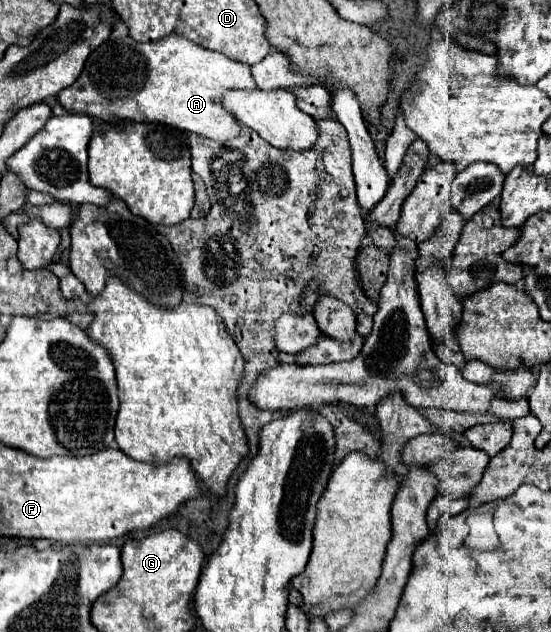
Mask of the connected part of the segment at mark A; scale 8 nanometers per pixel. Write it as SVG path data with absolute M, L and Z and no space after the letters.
M169 35L153 43L123 37L99 45L89 55L79 79L63 89L55 101L71 113L87 113L101 121L155 121L215 141L229 141L243 127L221 105L221 95L229 89L257 89L247 63L201 49L179 35Z

